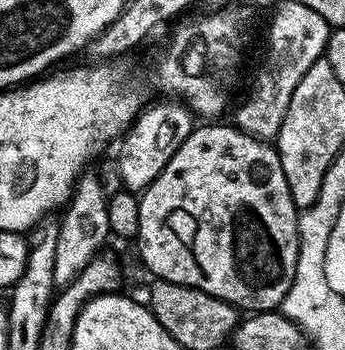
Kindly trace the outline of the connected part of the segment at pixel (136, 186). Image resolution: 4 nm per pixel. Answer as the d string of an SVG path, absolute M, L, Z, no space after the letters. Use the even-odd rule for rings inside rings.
M182 101L159 102L142 111L139 117L132 122L131 127L122 135L118 143L117 157L120 162L120 176L124 187L132 192L142 192L147 189L153 180L173 160L173 152L181 148L181 144L192 132L193 114Z

